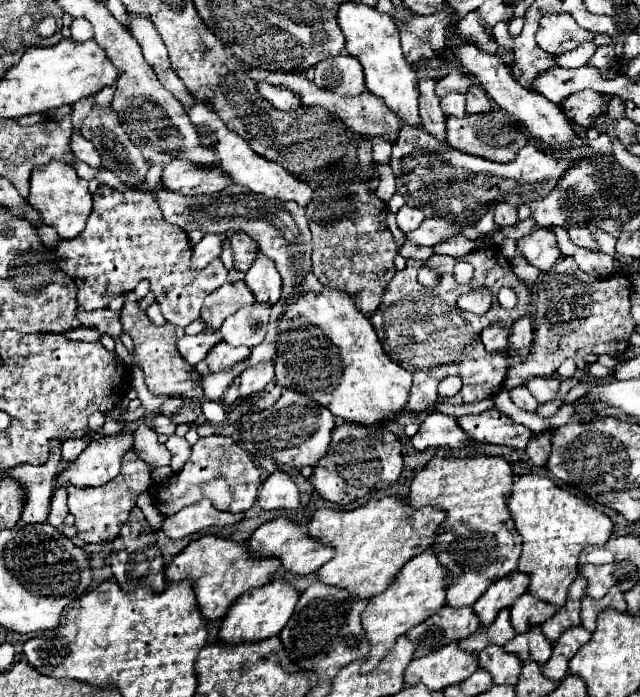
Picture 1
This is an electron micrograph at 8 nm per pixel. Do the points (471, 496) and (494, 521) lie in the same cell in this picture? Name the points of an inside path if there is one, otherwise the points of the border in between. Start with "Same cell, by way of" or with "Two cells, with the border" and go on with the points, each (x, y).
Same cell, by way of (487, 504)

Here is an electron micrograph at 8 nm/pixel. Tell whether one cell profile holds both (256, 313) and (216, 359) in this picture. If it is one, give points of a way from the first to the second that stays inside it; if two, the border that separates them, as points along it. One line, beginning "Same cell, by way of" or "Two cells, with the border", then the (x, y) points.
Two cells, with the border (222, 341), (225, 341), (227, 342), (227, 344), (230, 344), (234, 347), (248, 346), (251, 349)

